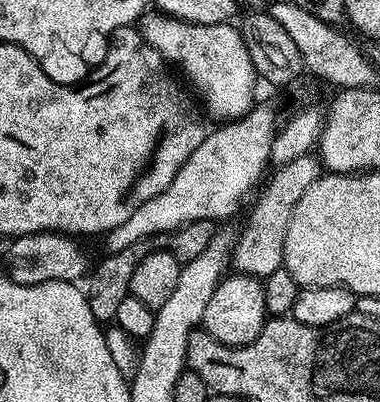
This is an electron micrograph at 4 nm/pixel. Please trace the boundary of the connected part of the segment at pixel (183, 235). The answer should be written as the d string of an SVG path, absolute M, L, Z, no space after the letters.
M196 220L187 226L181 226L178 230L173 230L171 234L148 236L136 244L128 244L128 248L124 248L120 252L107 253L106 259L95 270L93 267L88 274L90 286L88 285L86 299L88 300L88 308L92 308L92 316L96 316L96 320L103 324L113 323L120 300L124 300L126 295L130 293L132 272L136 272L136 264L140 264L140 260L144 260L144 256L157 250L167 250L170 254L175 254L179 262L183 264L191 262L196 260L196 256L200 256L200 252L204 252L204 248L208 248L208 244L215 242L214 228L216 228L214 222Z

